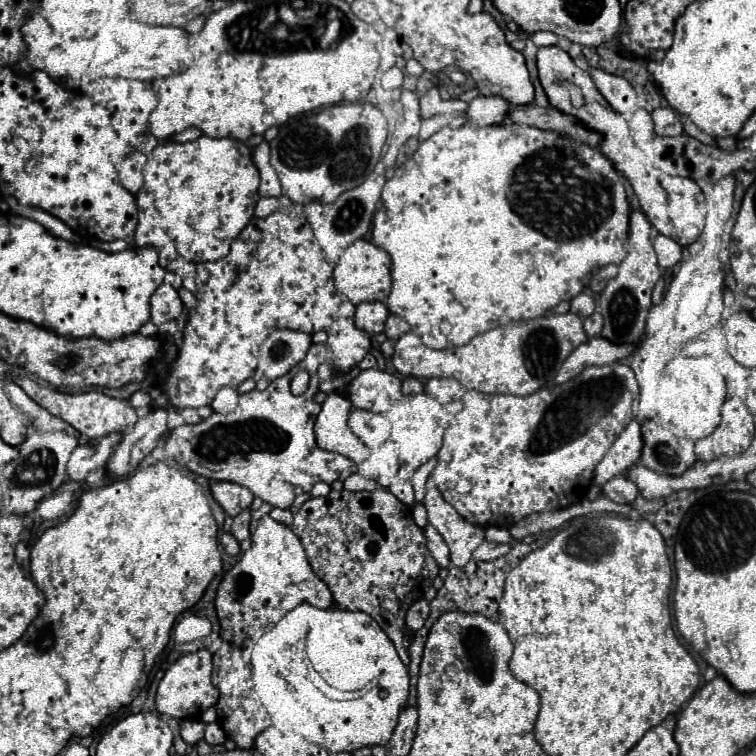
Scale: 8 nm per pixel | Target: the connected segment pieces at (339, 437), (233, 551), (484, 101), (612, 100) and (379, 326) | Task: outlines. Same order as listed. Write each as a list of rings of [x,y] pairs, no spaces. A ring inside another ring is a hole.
[[[332,393],[324,403],[316,419],[316,441],[322,449],[346,455],[354,463],[362,463],[370,457],[370,449],[348,427],[348,415],[352,403],[338,393]]]
[[[222,533],[220,541],[222,541],[224,549],[226,549],[230,555],[238,555],[238,553],[242,551],[242,549],[240,549],[240,541],[238,541],[232,533]]]
[[[478,95],[468,103],[468,117],[474,125],[494,125],[504,119],[508,101],[502,95]]]
[[[592,69],[592,77],[596,87],[606,97],[606,101],[612,105],[614,111],[630,115],[638,109],[638,93],[624,77],[614,77],[600,69]]]
[[[370,301],[370,303],[358,305],[354,321],[360,329],[364,329],[368,333],[380,333],[380,331],[384,331],[384,323],[386,323],[388,315],[390,315],[390,311],[388,311],[386,303]]]

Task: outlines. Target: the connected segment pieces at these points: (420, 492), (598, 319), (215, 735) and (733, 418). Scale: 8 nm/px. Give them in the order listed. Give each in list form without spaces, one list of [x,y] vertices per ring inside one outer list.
[[[432,457],[432,459],[428,459],[424,465],[420,465],[420,467],[414,471],[414,475],[410,477],[410,481],[412,481],[412,485],[414,485],[414,491],[416,491],[416,503],[422,503],[424,497],[426,497],[426,483],[428,483],[428,477],[430,477],[434,465],[436,465],[436,457]]]
[[[596,311],[596,313],[592,313],[590,317],[586,317],[586,319],[584,319],[584,329],[586,329],[586,333],[588,333],[590,339],[592,339],[592,337],[598,337],[600,331],[602,331],[602,315]]]
[[[208,723],[208,725],[206,725],[204,739],[206,739],[206,743],[210,743],[210,745],[222,745],[224,739],[226,739],[226,735],[224,735],[224,731],[222,731],[222,727],[220,727],[218,723]]]
[[[726,383],[722,421],[710,435],[694,443],[694,451],[698,459],[714,459],[718,455],[736,455],[750,445],[752,435],[754,435],[754,417],[748,411],[748,407],[744,407],[744,401],[730,395],[728,383]]]

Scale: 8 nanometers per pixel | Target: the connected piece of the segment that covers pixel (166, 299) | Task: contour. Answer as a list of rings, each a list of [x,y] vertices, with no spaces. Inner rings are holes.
[[[160,285],[152,297],[150,297],[150,311],[152,311],[152,323],[160,325],[164,321],[176,319],[182,313],[182,301],[172,285]]]

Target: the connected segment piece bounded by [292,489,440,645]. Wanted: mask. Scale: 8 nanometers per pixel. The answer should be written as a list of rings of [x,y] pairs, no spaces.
[[[378,489],[374,493],[342,491],[342,495],[332,493],[328,497],[308,499],[294,515],[292,531],[300,537],[312,569],[330,587],[338,607],[370,615],[388,633],[394,645],[402,645],[402,629],[406,627],[404,619],[408,605],[420,597],[420,593],[416,595],[416,589],[420,587],[418,577],[422,577],[420,573],[434,573],[436,577],[440,571],[440,565],[436,559],[432,559],[426,547],[424,531],[412,519],[412,511],[408,515],[408,509],[388,489]]]

